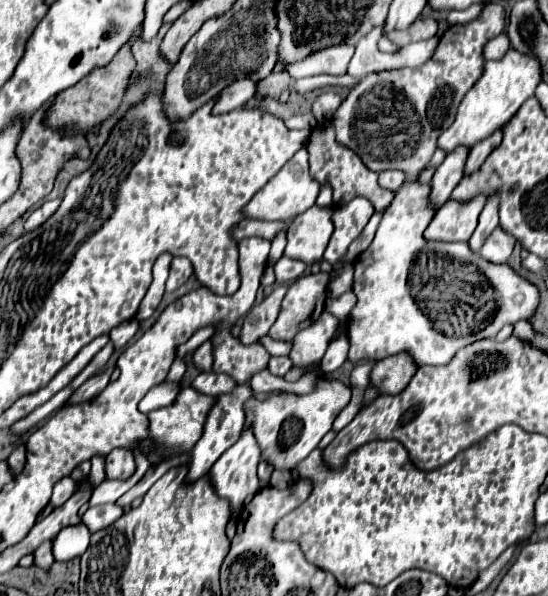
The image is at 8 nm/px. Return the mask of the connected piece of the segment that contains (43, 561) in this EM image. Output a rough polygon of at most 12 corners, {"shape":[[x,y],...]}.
{"shape":[[51,541],[39,545],[35,565],[49,569],[55,561]]}

